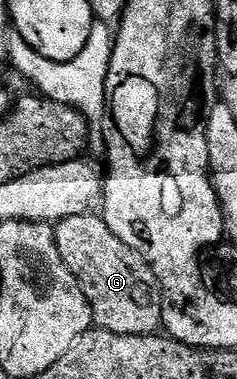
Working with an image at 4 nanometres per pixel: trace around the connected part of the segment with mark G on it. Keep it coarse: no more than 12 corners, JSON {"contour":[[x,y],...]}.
{"contour":[[99,213],[55,223],[95,325],[164,325],[148,261]]}

